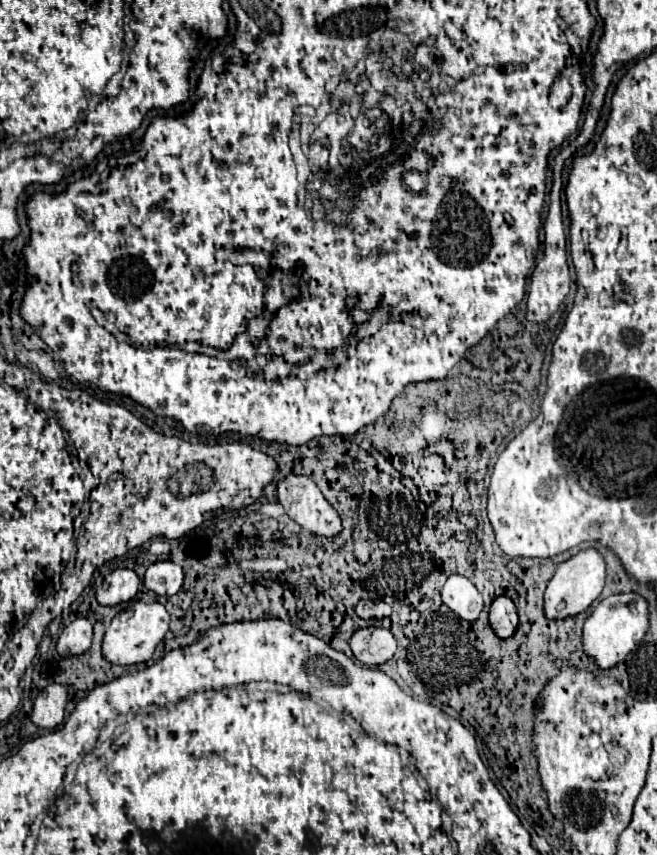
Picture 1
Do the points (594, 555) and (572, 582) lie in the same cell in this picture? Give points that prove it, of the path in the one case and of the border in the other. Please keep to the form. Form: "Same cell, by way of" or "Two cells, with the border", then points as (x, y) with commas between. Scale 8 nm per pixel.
Same cell, by way of (586, 571)

